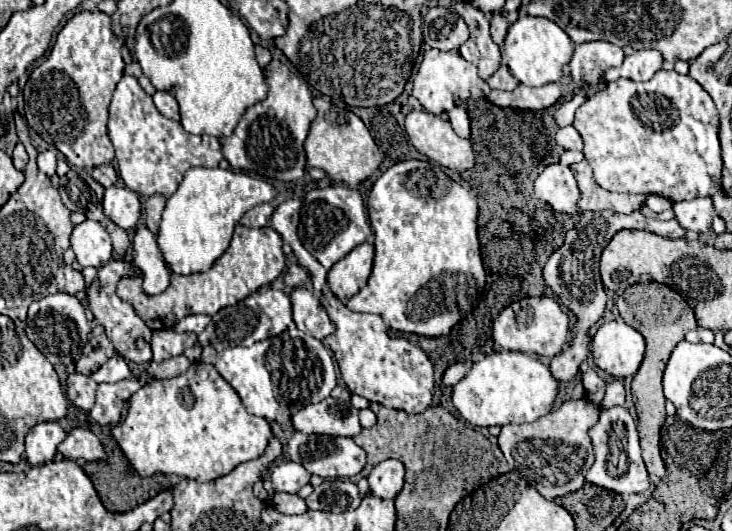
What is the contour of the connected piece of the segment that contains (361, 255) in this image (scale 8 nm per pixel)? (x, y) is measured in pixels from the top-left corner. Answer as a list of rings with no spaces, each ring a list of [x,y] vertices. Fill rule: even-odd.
[[[362,243],[348,257],[340,259],[332,269],[328,271],[328,287],[330,291],[346,303],[350,297],[354,297],[368,281],[374,261],[374,245]]]

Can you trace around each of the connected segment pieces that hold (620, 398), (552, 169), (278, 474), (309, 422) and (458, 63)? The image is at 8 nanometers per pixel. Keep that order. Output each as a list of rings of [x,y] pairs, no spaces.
[[[614,381],[610,383],[605,389],[604,403],[602,403],[602,408],[610,409],[610,407],[625,406],[626,392],[624,386],[620,381]]]
[[[560,163],[548,165],[534,183],[534,193],[538,199],[546,201],[554,211],[562,213],[580,213],[580,207],[576,205],[580,193],[576,179],[570,171],[570,167],[564,167]]]
[[[284,461],[270,471],[270,479],[276,493],[298,493],[310,481],[310,473],[300,463]]]
[[[324,399],[316,405],[306,405],[292,415],[292,425],[302,433],[332,435],[332,437],[354,437],[360,433],[358,409],[346,401]]]
[[[426,49],[422,55],[422,63],[418,67],[418,73],[414,77],[414,89],[412,95],[420,101],[420,105],[434,115],[442,115],[450,111],[456,101],[464,101],[470,97],[486,97],[490,93],[490,87],[484,79],[478,77],[478,69],[468,63],[458,51],[438,51],[438,49]]]

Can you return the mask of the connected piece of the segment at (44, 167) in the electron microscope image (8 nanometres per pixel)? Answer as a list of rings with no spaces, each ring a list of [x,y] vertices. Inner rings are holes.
[[[42,151],[38,155],[38,167],[42,173],[46,173],[48,177],[56,173],[56,155],[52,151]]]

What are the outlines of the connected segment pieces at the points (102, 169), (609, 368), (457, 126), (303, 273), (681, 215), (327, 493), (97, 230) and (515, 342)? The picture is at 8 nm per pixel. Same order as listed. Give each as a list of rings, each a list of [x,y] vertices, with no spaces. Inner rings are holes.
[[[106,163],[106,165],[98,165],[98,167],[94,167],[94,171],[92,171],[92,177],[104,187],[104,189],[108,189],[108,187],[112,187],[116,181],[118,181],[118,173],[116,173],[116,169],[114,169],[114,165],[110,165],[110,163]]]
[[[622,319],[602,323],[590,343],[594,365],[616,379],[634,377],[644,359],[644,349],[644,337]]]
[[[454,107],[448,115],[450,115],[450,123],[452,123],[454,131],[456,131],[460,137],[468,139],[468,137],[470,137],[470,119],[468,119],[466,109],[462,109],[462,107]]]
[[[292,263],[284,273],[284,281],[288,287],[300,287],[306,279],[308,279],[308,271],[298,263]]]
[[[696,197],[692,201],[680,201],[672,205],[676,221],[690,233],[708,233],[716,215],[710,197]]]
[[[330,479],[322,485],[314,487],[314,491],[306,497],[308,509],[320,509],[320,511],[354,511],[360,505],[358,487],[352,481],[346,479]]]
[[[86,219],[84,223],[76,225],[70,237],[70,247],[76,253],[76,261],[82,267],[102,267],[112,257],[112,243],[108,231],[96,223]]]
[[[524,297],[508,305],[492,323],[492,337],[496,351],[522,351],[540,357],[558,355],[566,345],[568,333],[570,333],[570,319],[562,311],[558,301],[550,297]]]

